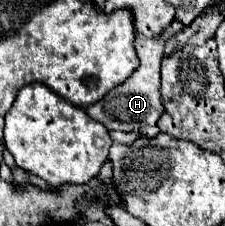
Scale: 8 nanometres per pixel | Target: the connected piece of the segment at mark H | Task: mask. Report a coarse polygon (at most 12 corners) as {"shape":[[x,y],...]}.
{"shape":[[173,22],[137,38],[141,66],[105,100],[87,108],[107,130],[155,126],[163,50],[183,28]]}

